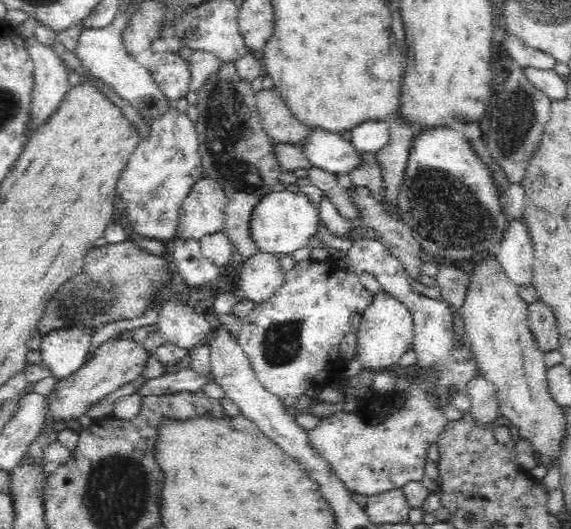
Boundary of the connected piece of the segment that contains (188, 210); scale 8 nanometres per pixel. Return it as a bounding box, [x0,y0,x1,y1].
[173,177,228,240]

